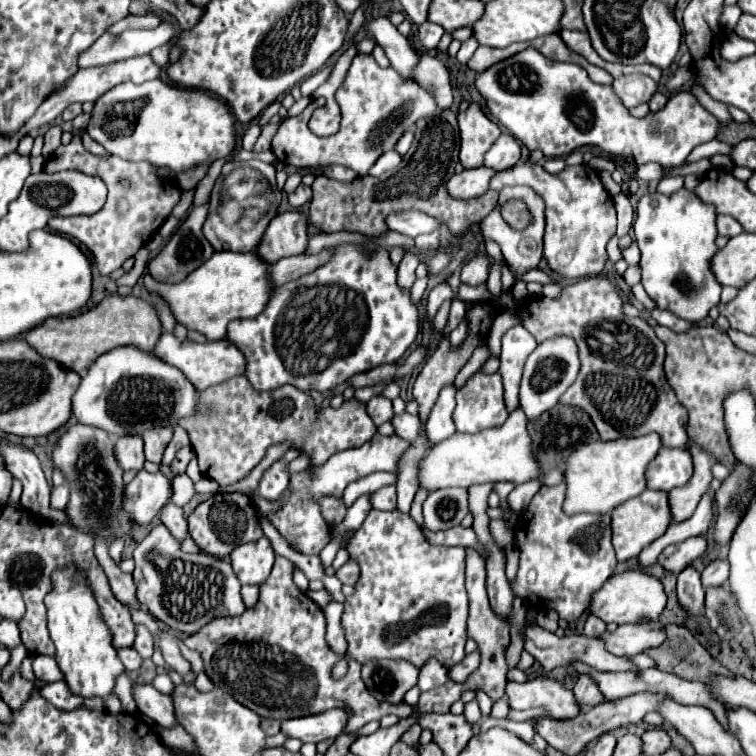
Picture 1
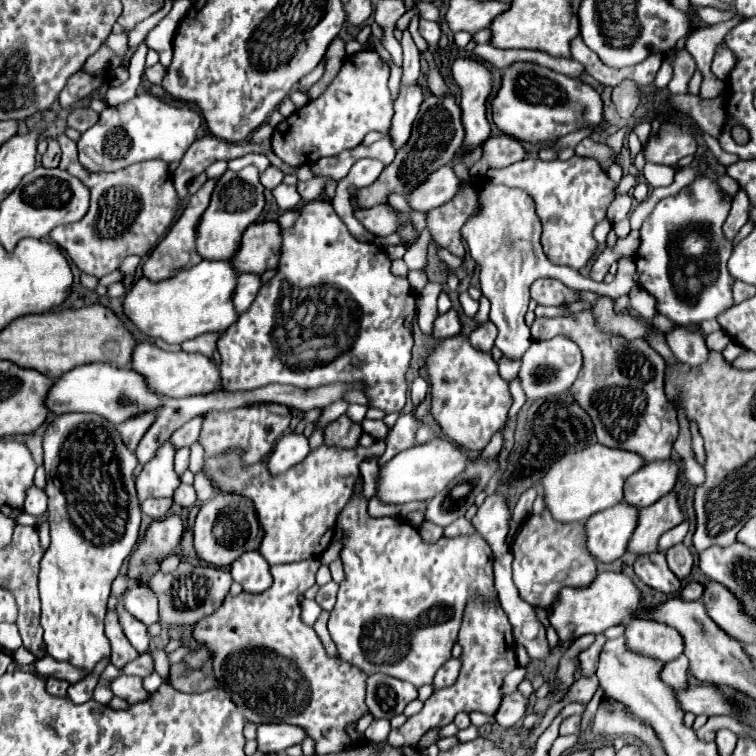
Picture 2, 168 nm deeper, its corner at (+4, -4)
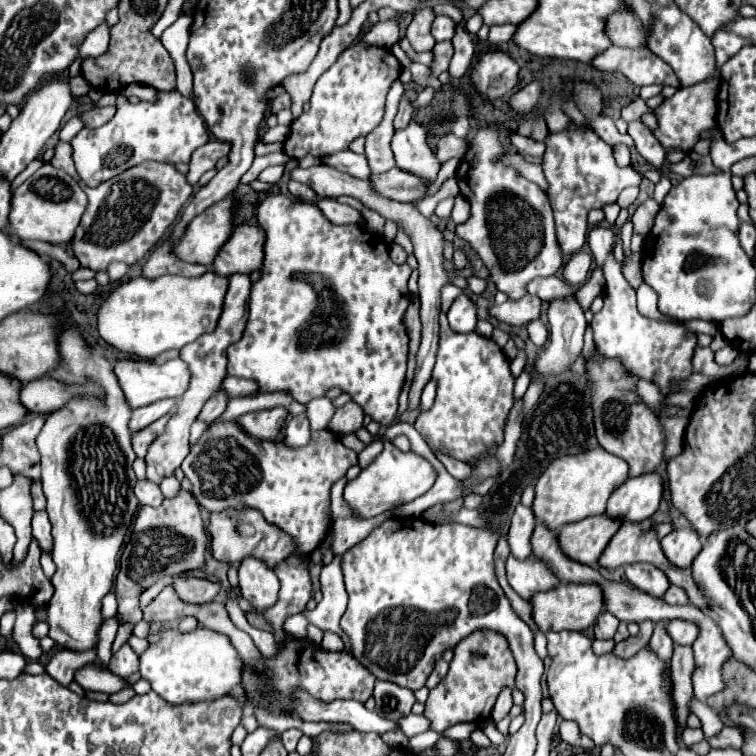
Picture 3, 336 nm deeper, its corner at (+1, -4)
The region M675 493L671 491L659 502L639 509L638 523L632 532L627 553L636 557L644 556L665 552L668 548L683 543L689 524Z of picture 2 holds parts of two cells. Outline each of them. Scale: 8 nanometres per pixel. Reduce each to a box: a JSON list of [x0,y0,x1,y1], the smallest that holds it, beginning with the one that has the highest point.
[[627,491,685,557],[658,520,689,552]]

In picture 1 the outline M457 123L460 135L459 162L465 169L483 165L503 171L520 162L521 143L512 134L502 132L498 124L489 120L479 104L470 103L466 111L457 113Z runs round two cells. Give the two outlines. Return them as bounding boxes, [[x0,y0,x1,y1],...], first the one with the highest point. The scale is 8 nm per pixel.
[[457,103,503,169],[483,132,521,171]]

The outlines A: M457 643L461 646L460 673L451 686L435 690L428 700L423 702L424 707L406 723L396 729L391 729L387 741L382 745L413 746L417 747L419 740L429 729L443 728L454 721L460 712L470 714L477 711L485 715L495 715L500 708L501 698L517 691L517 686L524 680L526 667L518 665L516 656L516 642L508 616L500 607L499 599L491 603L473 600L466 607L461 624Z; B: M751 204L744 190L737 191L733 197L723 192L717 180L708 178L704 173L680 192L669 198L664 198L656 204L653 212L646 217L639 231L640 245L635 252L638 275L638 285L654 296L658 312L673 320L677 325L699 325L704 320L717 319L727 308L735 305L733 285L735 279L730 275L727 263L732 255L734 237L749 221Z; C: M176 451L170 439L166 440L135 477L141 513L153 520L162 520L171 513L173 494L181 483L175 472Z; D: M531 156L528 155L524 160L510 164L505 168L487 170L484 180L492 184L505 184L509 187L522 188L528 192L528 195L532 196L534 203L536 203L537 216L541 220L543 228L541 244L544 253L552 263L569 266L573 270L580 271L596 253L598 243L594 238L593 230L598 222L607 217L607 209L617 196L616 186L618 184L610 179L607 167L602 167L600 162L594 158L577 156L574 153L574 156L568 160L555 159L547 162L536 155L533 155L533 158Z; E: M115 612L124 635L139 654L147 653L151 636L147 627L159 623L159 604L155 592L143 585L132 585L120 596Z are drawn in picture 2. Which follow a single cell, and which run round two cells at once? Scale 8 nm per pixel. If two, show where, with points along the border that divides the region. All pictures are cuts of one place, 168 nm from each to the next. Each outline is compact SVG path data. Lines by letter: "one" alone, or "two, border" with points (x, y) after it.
A: two, border (518, 666), (501, 680), (499, 690), (501, 697)
B: two, border (733, 197), (730, 209), (722, 225), (723, 233), (732, 240)
C: two, border (172, 499), (148, 497), (141, 503)
D: one
E: two, border (119, 600), (121, 599), (124, 606), (147, 626)

